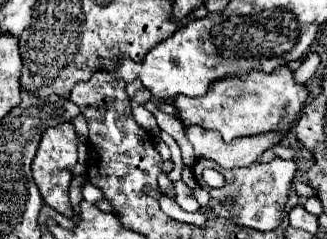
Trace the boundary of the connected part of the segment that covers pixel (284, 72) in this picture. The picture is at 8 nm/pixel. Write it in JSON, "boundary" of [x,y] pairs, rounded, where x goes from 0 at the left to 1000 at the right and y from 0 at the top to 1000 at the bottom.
{"boundary":[[[856,280],[838,305],[765,297],[752,314],[691,322],[661,339],[624,406],[569,406],[544,397],[526,439],[544,456],[544,490],[563,531],[612,523],[624,540],[661,540],[679,556],[685,590],[709,590],[722,573],[795,565],[838,540],[875,556],[893,531],[893,506],[875,498],[875,431],[930,431],[936,364],[911,356],[881,280]]]}

